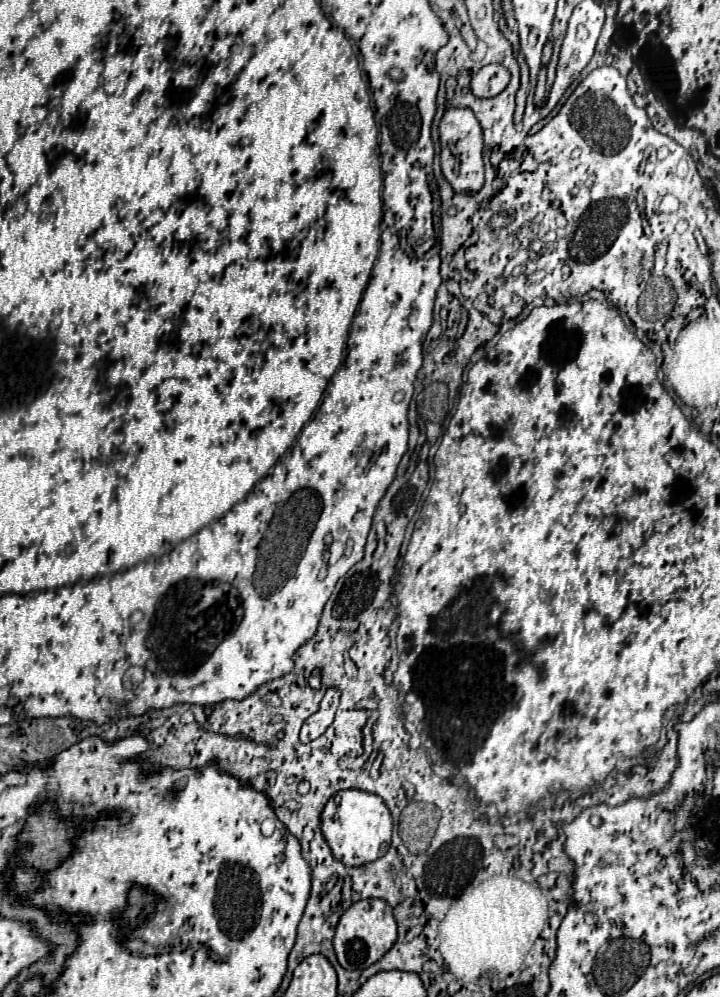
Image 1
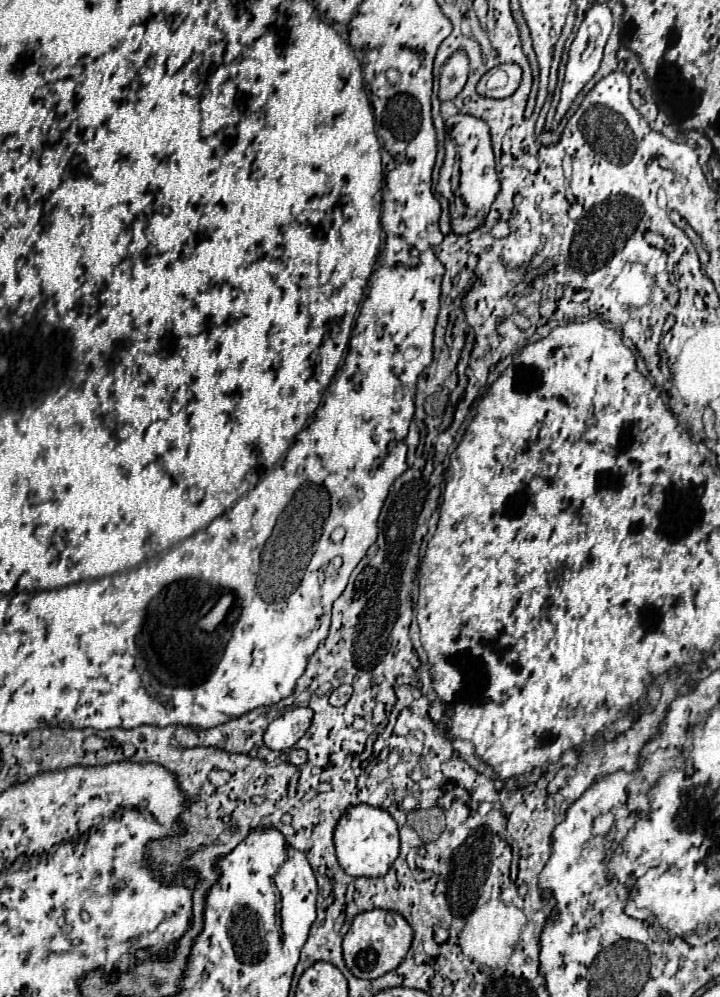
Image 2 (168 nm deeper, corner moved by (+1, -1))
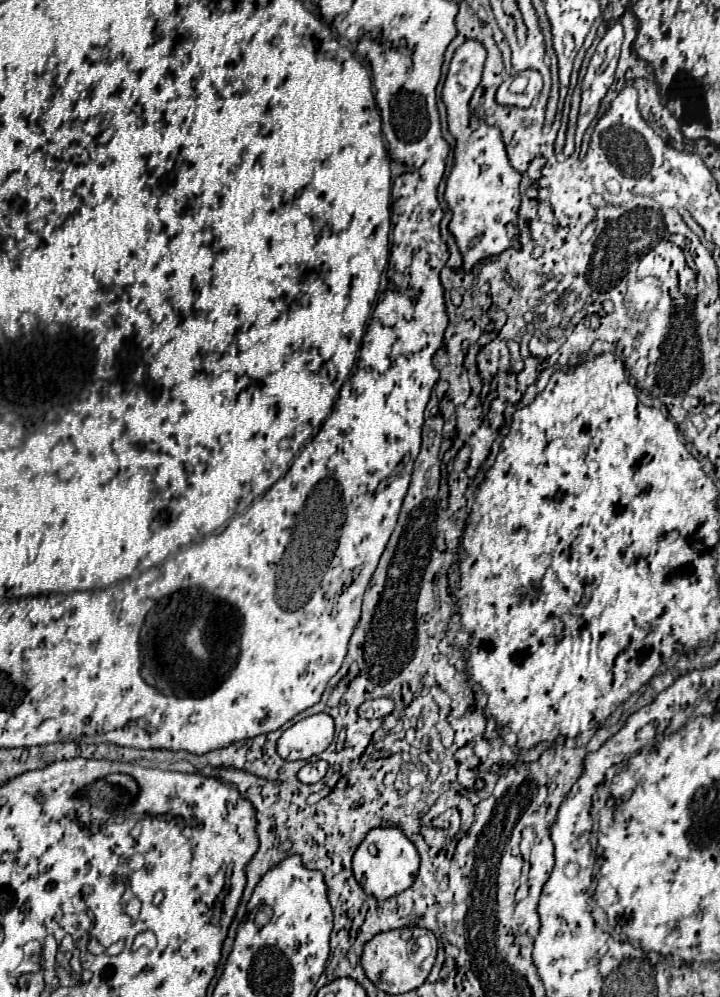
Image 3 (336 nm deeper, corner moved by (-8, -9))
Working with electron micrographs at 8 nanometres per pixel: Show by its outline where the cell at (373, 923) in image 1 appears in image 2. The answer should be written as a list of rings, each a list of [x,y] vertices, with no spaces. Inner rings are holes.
[[[371,909],[367,913],[359,913],[353,919],[353,923],[351,923],[351,927],[349,927],[349,931],[347,931],[345,939],[343,939],[345,965],[355,977],[377,979],[383,973],[395,969],[403,961],[403,957],[405,957],[405,953],[407,953],[407,949],[411,945],[411,937],[413,937],[413,931],[411,931],[409,923],[395,911]],[[387,913],[393,919],[391,925],[387,923]]]

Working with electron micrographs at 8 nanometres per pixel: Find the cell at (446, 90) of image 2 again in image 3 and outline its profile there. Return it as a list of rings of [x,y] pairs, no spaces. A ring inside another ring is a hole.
[[[464,41],[452,57],[450,71],[442,89],[442,99],[448,107],[448,129],[456,139],[454,165],[446,181],[446,203],[452,211],[448,223],[450,233],[462,253],[462,271],[472,271],[488,257],[500,255],[510,247],[520,249],[518,241],[518,209],[520,209],[520,179],[522,175],[510,165],[506,147],[498,127],[486,125],[486,121],[470,113],[468,101],[474,89],[480,85],[482,69],[486,61],[486,49],[480,41]]]

